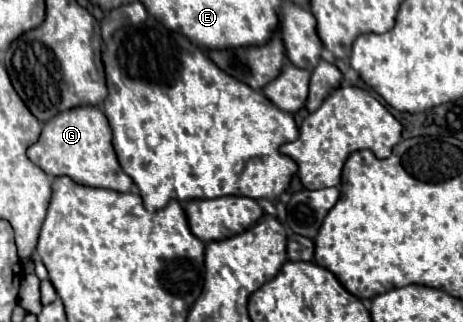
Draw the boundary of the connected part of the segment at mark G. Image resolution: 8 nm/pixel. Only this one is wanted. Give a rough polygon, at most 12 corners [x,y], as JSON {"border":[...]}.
{"border":[[102,109],[48,119],[28,159],[48,175],[130,191]]}

